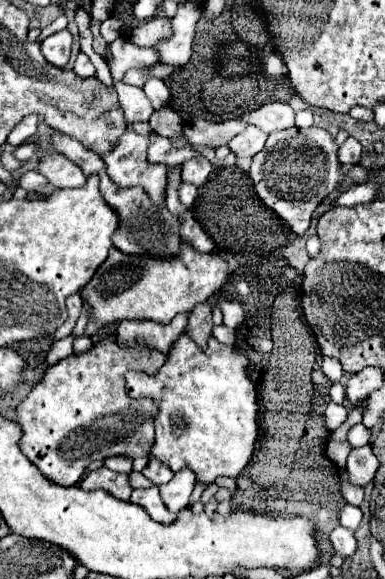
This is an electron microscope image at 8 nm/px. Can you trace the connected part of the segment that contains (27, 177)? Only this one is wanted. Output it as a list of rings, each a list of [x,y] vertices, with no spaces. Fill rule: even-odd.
[[[25,172],[21,178],[19,178],[19,186],[29,190],[29,192],[37,192],[39,188],[43,188],[47,184],[45,178],[41,178],[37,172]]]

